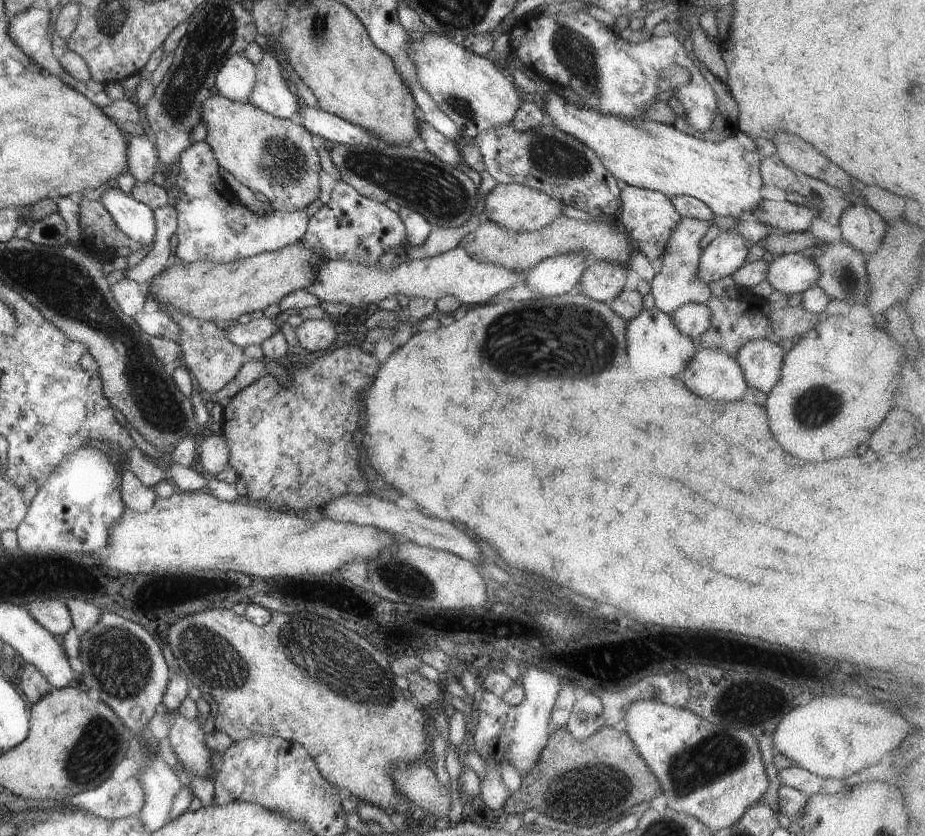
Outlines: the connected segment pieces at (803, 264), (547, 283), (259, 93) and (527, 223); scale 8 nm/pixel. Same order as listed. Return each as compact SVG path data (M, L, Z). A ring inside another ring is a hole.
M805 253L781 254L769 262L766 279L773 290L791 296L816 286L819 268Z
M582 253L552 255L528 270L526 284L541 298L565 295L579 283L588 265Z
M265 52L256 66L256 80L249 101L268 114L290 119L299 110L299 101L296 93L288 88L284 68L270 52Z
M498 183L485 196L485 203L490 221L517 233L540 230L562 214L561 201L520 183Z

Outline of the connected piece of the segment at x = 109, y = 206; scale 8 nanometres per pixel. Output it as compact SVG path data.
M106 187L98 200L112 215L118 228L131 238L133 246L153 242L156 234L155 214L147 204L137 201L120 187Z

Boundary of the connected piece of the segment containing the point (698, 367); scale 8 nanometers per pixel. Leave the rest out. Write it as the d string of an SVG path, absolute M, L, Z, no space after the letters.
M704 347L694 353L680 378L694 394L724 402L742 399L749 386L735 357Z

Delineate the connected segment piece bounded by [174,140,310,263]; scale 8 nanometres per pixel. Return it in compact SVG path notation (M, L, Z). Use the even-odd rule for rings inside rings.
M205 140L192 143L178 159L180 171L175 187L179 194L174 205L178 211L175 232L178 244L175 252L182 262L229 263L300 241L307 231L310 216L305 209L289 213L274 211L261 216L242 205L236 193L220 177L218 161Z

